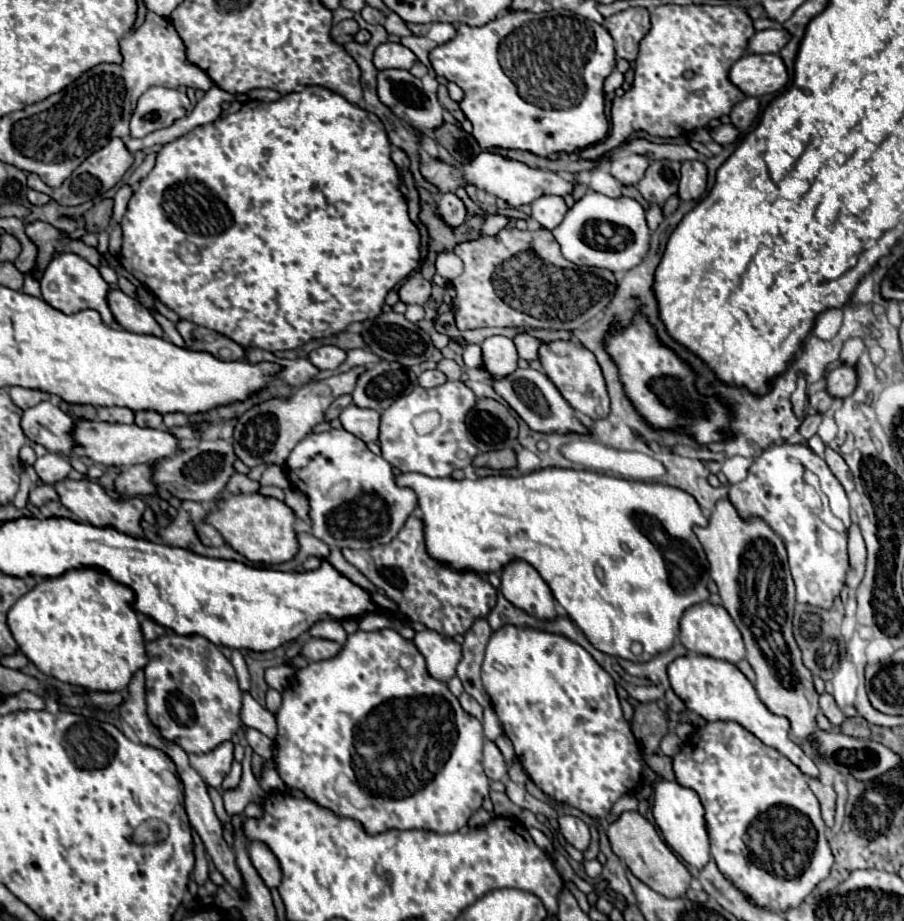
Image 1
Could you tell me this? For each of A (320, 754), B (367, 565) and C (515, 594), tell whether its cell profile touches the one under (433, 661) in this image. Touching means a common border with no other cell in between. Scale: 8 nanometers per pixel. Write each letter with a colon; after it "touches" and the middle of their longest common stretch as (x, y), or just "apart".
A: touches (425, 663)
B: touches (435, 631)
C: apart

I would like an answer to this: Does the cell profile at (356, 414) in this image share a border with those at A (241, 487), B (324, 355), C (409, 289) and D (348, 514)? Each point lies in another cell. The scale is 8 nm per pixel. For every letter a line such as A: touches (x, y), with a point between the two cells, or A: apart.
A: apart
B: apart
C: apart
D: touches (354, 435)

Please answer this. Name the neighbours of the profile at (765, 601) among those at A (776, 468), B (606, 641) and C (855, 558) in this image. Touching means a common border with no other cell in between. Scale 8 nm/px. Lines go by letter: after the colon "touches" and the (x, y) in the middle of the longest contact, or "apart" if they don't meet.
A: touches (774, 533)
B: touches (702, 546)
C: apart

